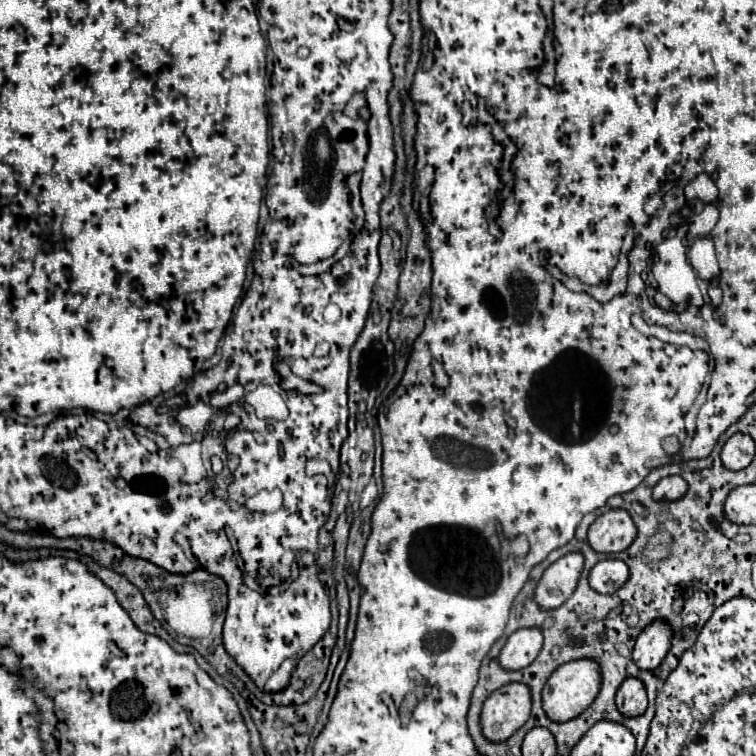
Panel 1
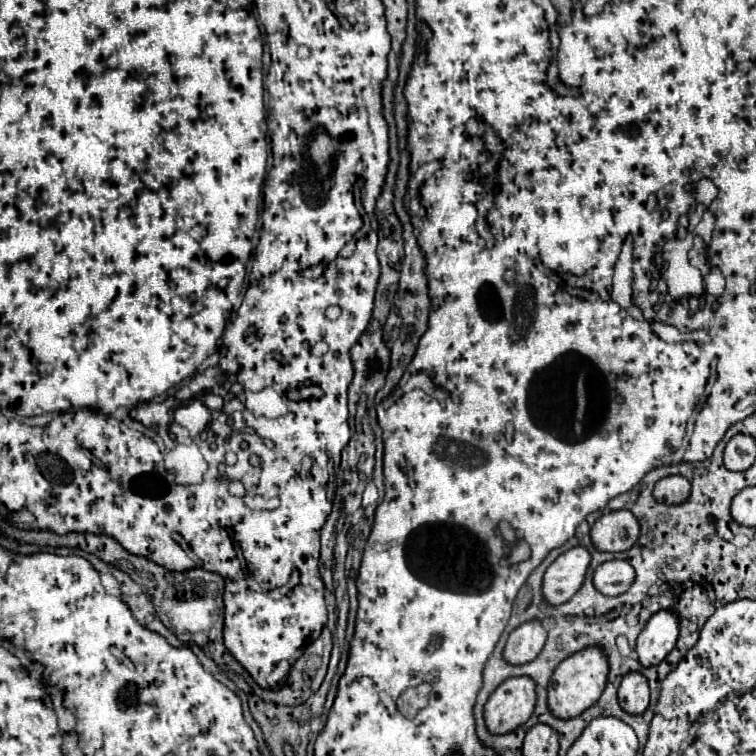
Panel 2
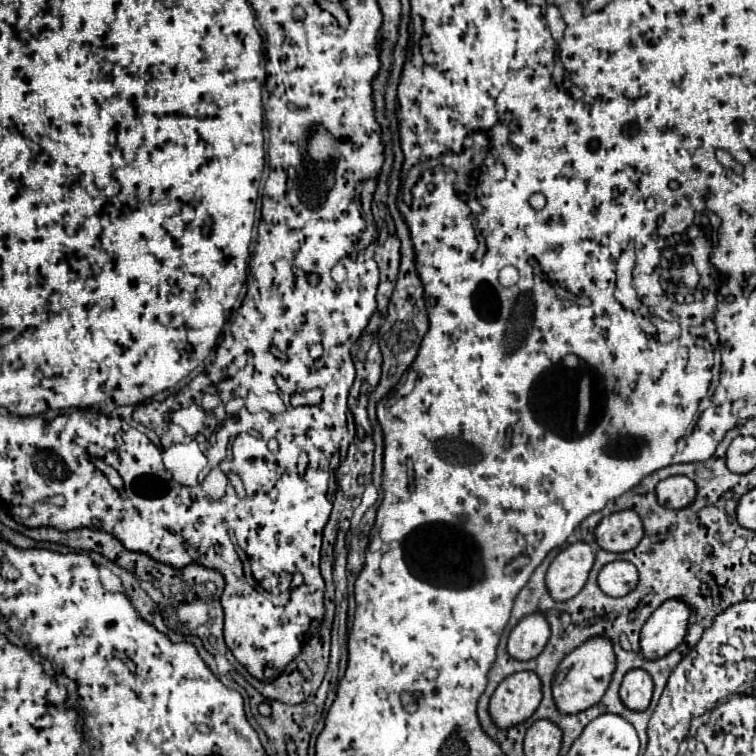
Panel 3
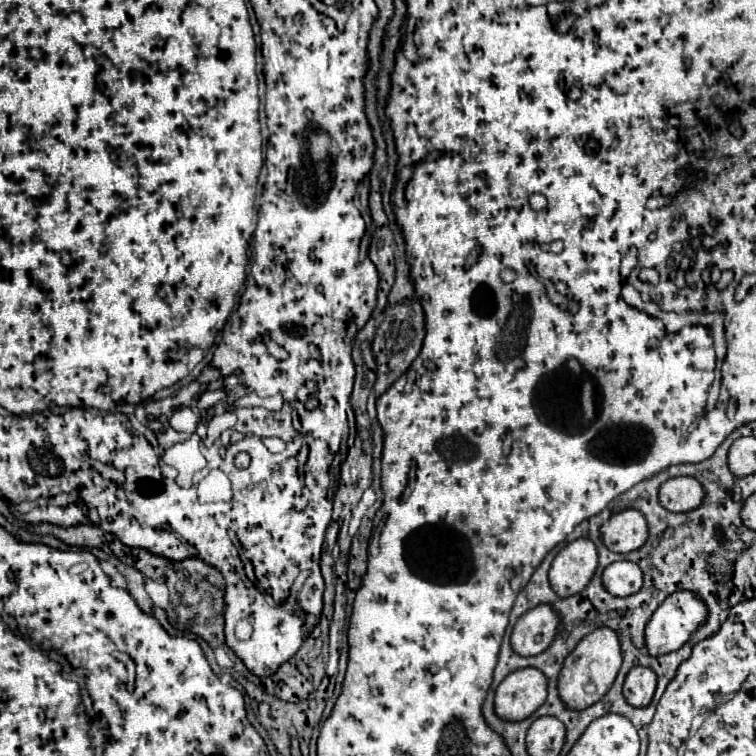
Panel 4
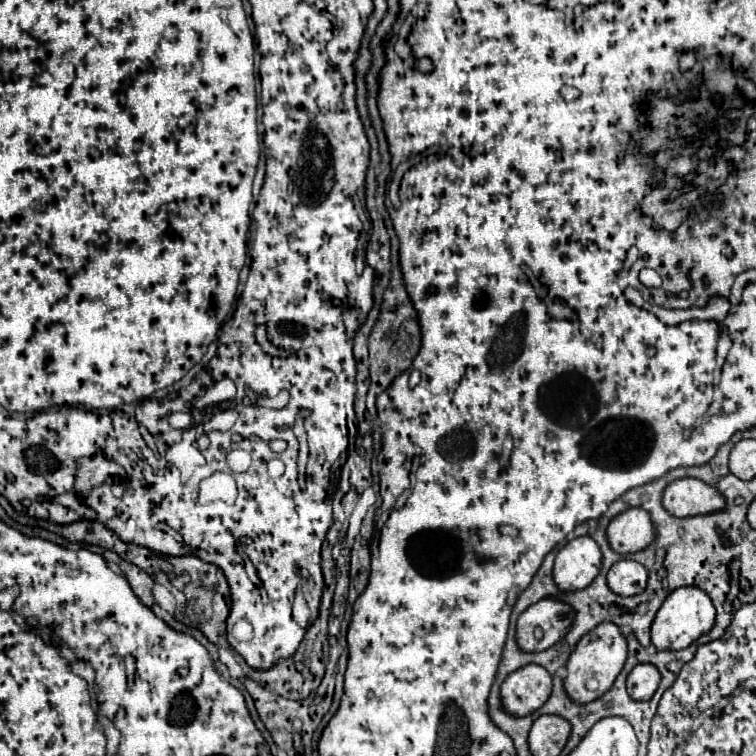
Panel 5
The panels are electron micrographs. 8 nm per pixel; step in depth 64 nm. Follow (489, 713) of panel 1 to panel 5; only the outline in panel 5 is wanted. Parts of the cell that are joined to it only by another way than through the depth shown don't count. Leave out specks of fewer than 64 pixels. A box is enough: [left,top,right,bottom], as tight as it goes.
[500,664,552,716]

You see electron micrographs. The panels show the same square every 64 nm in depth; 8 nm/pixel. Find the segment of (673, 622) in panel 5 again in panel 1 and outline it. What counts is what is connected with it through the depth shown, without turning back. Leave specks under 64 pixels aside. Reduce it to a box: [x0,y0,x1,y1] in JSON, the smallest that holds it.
[632,620,672,670]

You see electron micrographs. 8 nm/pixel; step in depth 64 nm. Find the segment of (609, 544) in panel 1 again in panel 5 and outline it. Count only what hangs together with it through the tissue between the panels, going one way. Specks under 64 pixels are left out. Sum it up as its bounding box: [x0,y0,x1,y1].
[606,508,654,556]

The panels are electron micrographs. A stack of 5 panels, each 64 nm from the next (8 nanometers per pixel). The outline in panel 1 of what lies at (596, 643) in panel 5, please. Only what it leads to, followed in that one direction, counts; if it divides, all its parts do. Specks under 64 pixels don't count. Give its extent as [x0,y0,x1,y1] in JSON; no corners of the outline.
[542,660,600,722]

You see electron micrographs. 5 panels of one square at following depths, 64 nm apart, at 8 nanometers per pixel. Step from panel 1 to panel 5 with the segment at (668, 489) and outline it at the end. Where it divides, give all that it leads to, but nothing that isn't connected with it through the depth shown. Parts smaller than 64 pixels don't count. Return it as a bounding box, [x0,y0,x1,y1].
[662,478,724,516]

